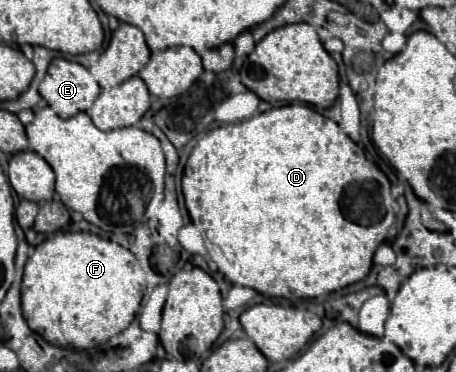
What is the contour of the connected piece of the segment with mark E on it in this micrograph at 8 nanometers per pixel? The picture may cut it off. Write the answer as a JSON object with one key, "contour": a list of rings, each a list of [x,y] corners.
{"contour":[[[53,58],[39,84],[39,92],[61,118],[69,118],[81,110],[89,110],[101,88],[91,72],[79,62]]]}

